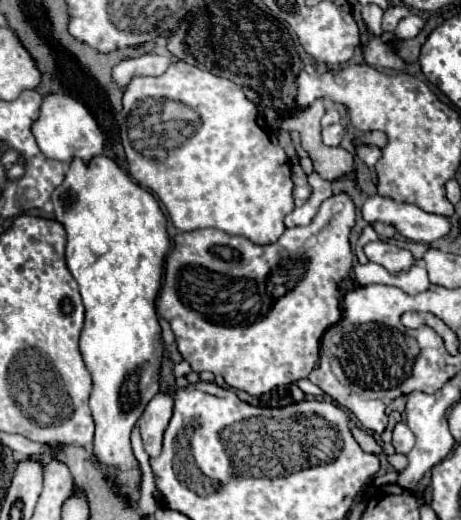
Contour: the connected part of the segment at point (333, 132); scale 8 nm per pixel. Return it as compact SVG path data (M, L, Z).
M332 124L328 128L322 128L322 142L326 146L338 146L344 136L344 128L340 124Z

